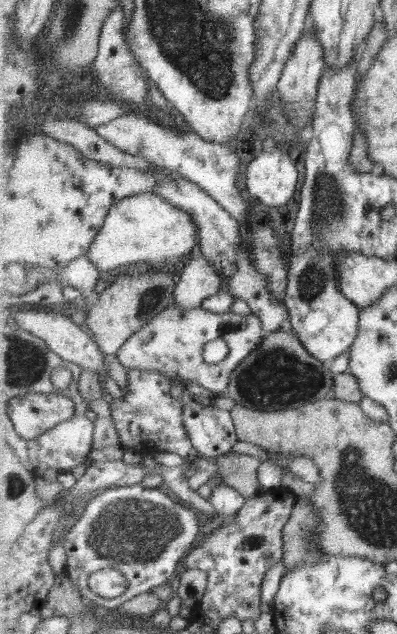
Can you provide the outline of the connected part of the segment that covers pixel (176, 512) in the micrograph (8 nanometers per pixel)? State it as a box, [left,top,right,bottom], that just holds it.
[64,485,200,610]

